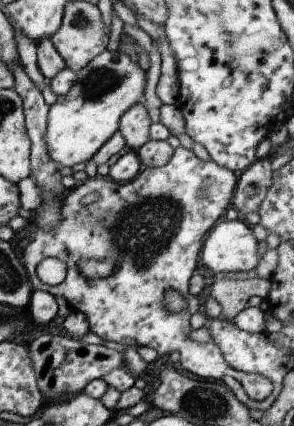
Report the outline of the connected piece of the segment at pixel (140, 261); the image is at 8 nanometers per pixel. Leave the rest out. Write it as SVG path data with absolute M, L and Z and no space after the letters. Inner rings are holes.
M178 147L171 159L161 167L146 168L140 171L130 182L116 182L108 176L96 175L78 183L71 189L69 196L62 203L60 224L53 230L37 228L33 233L33 241L23 249L23 265L26 269L33 290L43 290L53 297L64 297L75 312L81 312L89 324L89 329L104 341L115 341L133 348L147 347L155 356L179 351L181 365L189 373L205 379L222 380L229 376L239 380L252 400L262 402L273 391L273 382L264 375L250 374L232 368L225 361L221 348L213 341L202 344L189 340L193 331L190 325L191 316L199 311L199 296L190 292L190 279L198 270L200 253L208 233L217 221L233 206L232 199L238 179L230 169L217 165L213 160L209 163L199 158L193 151ZM201 191L209 191L208 197L201 197ZM55 257L67 266L63 283L50 286L39 281L35 267L45 259ZM111 258L116 263L114 272L106 278L88 280L79 271L78 263L85 259ZM167 290L177 290L187 300L187 309L172 312L164 302Z

